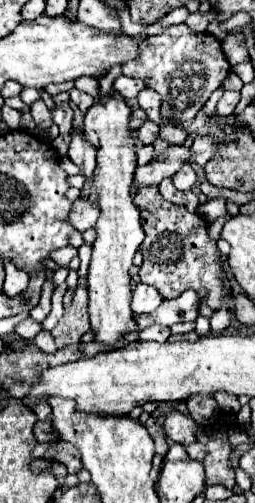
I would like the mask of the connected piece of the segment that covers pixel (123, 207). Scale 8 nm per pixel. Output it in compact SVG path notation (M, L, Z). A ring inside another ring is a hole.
M118 92L110 96L100 94L100 102L96 102L84 118L84 136L96 148L96 170L92 178L92 194L90 202L98 206L100 216L94 224L96 240L92 244L92 260L88 268L88 290L90 290L90 322L96 334L96 342L106 346L114 346L124 332L128 330L128 322L132 320L130 300L132 300L132 280L128 270L132 266L132 258L144 240L144 230L140 226L140 210L132 202L130 186L136 170L136 150L130 128L132 110L124 102Z

